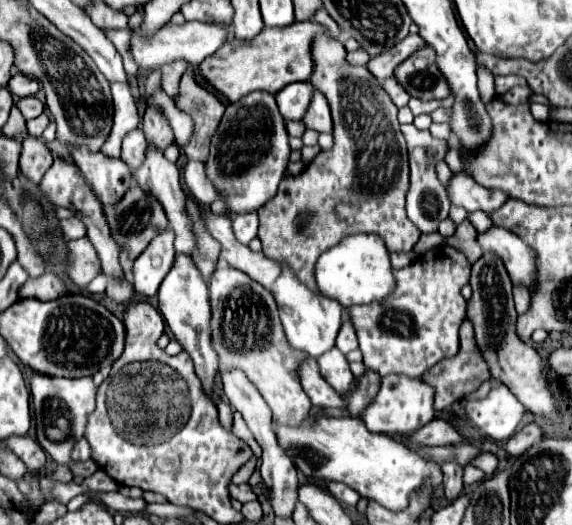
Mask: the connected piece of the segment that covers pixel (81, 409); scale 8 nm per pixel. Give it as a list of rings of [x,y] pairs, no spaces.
[[[34,373],[30,379],[30,391],[34,399],[34,415],[36,415],[36,437],[42,449],[60,465],[66,465],[74,477],[90,477],[94,471],[98,471],[98,463],[86,461],[78,463],[72,461],[70,453],[74,445],[84,437],[84,427],[88,415],[96,407],[96,387],[92,377],[80,377],[80,379],[64,379],[64,377],[48,377]]]

